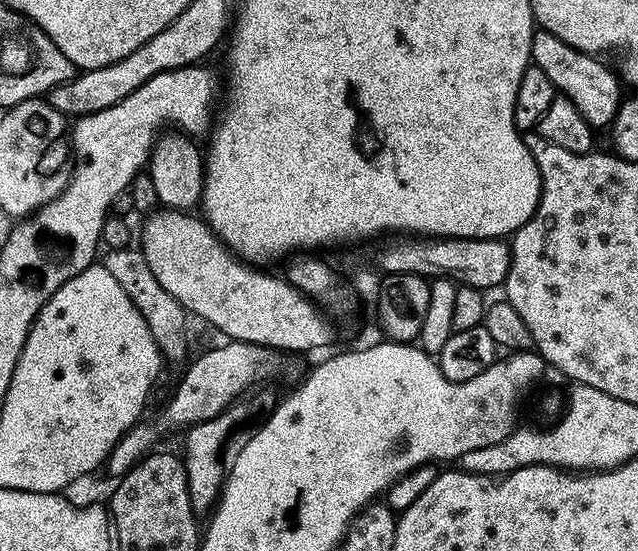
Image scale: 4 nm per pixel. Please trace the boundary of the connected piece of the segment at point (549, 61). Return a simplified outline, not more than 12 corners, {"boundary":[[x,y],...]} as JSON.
{"boundary":[[553,34],[532,35],[531,65],[593,128],[611,127],[622,83]]}

